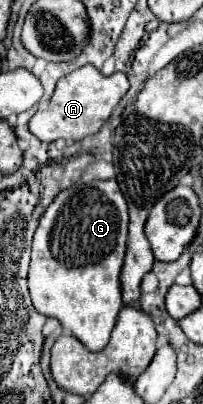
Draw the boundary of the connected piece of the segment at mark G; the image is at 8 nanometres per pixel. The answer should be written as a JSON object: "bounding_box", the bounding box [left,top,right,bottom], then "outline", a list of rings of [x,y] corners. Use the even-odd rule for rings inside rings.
{"bounding_box":[29,178,127,352],"outline":[[[115,178],[93,180],[89,184],[75,184],[63,190],[41,216],[35,230],[31,266],[29,266],[29,292],[37,312],[57,318],[63,328],[71,330],[91,352],[99,352],[107,346],[111,330],[117,322],[117,314],[123,308],[121,300],[121,266],[127,240],[127,202],[119,190]]]}

